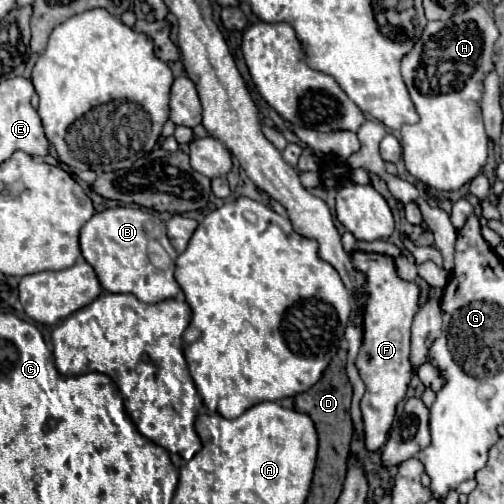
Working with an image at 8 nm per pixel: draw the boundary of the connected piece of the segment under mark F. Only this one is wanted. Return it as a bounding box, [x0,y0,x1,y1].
[351,252,419,450]

